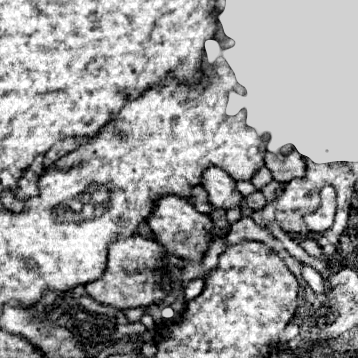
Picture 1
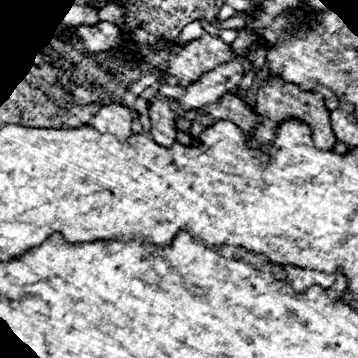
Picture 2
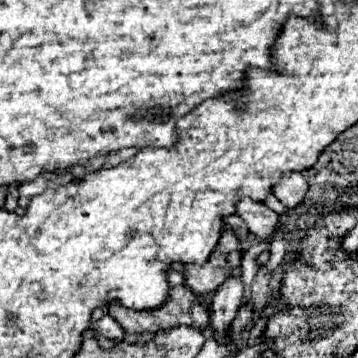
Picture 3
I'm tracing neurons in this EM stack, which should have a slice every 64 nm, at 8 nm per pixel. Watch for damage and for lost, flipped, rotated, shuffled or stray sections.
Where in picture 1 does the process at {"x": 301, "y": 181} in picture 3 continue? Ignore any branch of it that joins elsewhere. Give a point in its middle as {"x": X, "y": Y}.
{"x": 285, "y": 168}

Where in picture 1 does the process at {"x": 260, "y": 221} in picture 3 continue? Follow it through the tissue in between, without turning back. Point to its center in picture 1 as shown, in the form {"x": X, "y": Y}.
{"x": 221, "y": 189}

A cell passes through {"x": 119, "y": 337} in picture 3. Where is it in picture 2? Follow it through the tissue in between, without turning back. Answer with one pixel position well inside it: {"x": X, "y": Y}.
{"x": 347, "y": 129}

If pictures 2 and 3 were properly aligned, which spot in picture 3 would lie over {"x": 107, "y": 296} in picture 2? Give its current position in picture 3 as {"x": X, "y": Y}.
{"x": 181, "y": 45}

